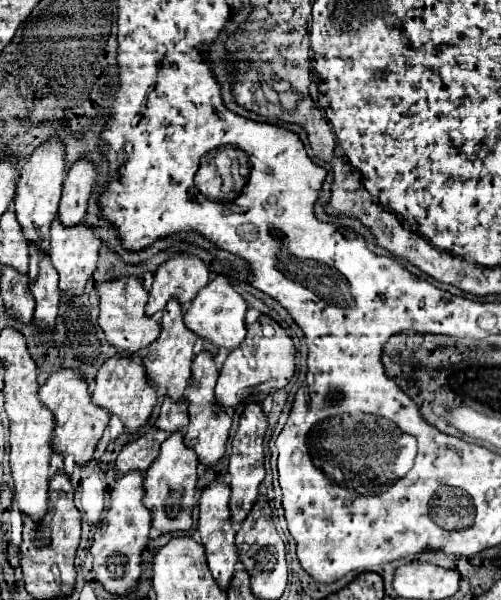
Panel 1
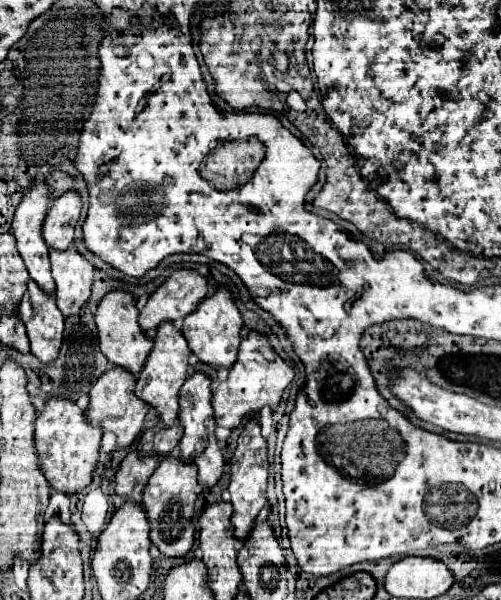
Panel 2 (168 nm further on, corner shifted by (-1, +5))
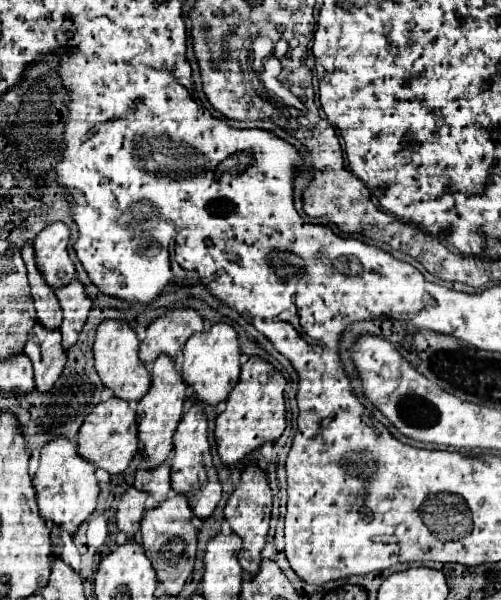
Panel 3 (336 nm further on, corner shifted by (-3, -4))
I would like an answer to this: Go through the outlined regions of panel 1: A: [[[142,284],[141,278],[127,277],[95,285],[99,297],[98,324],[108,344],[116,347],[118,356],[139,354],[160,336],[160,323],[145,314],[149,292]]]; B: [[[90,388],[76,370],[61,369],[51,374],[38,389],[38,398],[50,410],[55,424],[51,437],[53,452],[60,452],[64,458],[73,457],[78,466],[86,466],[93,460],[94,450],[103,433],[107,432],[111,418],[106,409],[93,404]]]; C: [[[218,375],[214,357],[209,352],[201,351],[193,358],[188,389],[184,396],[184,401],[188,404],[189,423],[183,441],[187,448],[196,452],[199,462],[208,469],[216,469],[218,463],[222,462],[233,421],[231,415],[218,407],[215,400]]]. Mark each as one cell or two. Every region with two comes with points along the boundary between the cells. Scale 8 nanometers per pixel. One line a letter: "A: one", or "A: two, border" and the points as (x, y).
A: one
B: one
C: one

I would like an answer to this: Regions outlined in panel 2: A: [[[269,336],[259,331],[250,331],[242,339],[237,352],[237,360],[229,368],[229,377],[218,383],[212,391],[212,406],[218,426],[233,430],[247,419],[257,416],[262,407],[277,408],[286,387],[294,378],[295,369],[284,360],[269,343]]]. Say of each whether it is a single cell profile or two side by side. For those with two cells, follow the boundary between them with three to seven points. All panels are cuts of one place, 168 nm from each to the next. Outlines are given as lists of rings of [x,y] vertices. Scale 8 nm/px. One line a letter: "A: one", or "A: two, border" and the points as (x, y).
A: one

